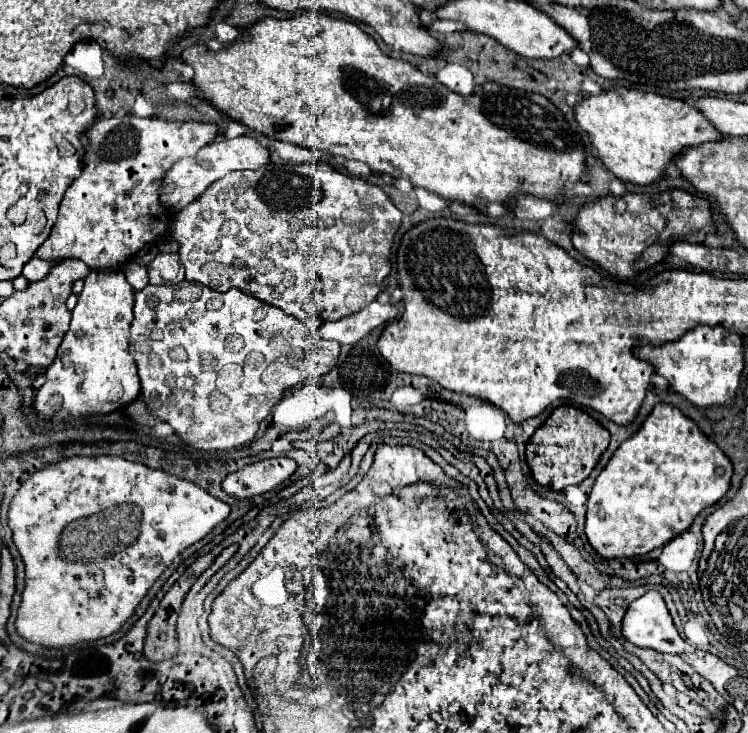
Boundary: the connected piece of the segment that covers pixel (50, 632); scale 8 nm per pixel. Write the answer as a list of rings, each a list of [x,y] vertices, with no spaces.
[[[72,457],[72,459],[64,459],[56,465],[48,465],[40,471],[36,471],[32,477],[28,477],[22,487],[18,489],[18,493],[14,495],[12,503],[10,503],[10,511],[8,511],[8,525],[12,529],[14,535],[14,543],[16,549],[26,565],[26,587],[22,593],[22,603],[18,607],[18,617],[16,617],[16,631],[22,639],[42,645],[42,647],[68,647],[68,645],[76,645],[76,643],[88,643],[88,641],[98,641],[104,639],[112,633],[116,633],[134,613],[136,607],[140,605],[140,601],[144,599],[144,595],[150,591],[150,587],[154,585],[154,581],[164,573],[164,569],[190,545],[194,545],[196,541],[204,539],[216,525],[220,525],[226,517],[230,515],[230,507],[212,497],[210,493],[206,493],[202,487],[178,479],[174,475],[168,475],[164,471],[156,471],[150,469],[142,463],[132,463],[126,461],[122,457]]]

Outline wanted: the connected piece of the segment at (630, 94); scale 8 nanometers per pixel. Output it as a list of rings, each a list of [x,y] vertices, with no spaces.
[[[612,87],[600,95],[586,95],[574,105],[574,117],[580,129],[588,133],[602,165],[620,181],[638,185],[658,181],[664,175],[664,167],[672,163],[684,147],[702,145],[722,137],[692,105],[658,93],[626,87]]]

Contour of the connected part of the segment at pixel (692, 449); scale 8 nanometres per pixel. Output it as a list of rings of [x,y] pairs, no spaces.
[[[658,403],[642,427],[630,435],[616,449],[604,471],[596,477],[590,497],[588,511],[584,523],[584,535],[604,559],[618,557],[634,557],[650,553],[656,547],[666,545],[672,537],[686,531],[694,517],[714,505],[730,487],[732,463],[720,451],[716,443],[712,443],[686,415],[682,415],[676,407]]]

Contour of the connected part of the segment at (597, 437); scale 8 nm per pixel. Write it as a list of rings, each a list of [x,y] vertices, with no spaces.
[[[560,405],[530,437],[526,445],[526,463],[538,485],[554,491],[564,491],[570,485],[580,485],[598,463],[608,447],[610,433],[582,409]]]

